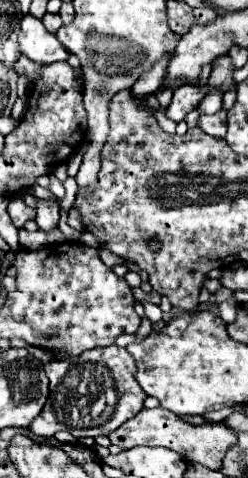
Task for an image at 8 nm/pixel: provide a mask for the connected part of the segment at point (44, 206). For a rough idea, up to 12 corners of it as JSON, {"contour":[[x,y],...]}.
{"contour":[[47,200],[37,206],[37,226],[51,232],[59,222],[59,206]]}

